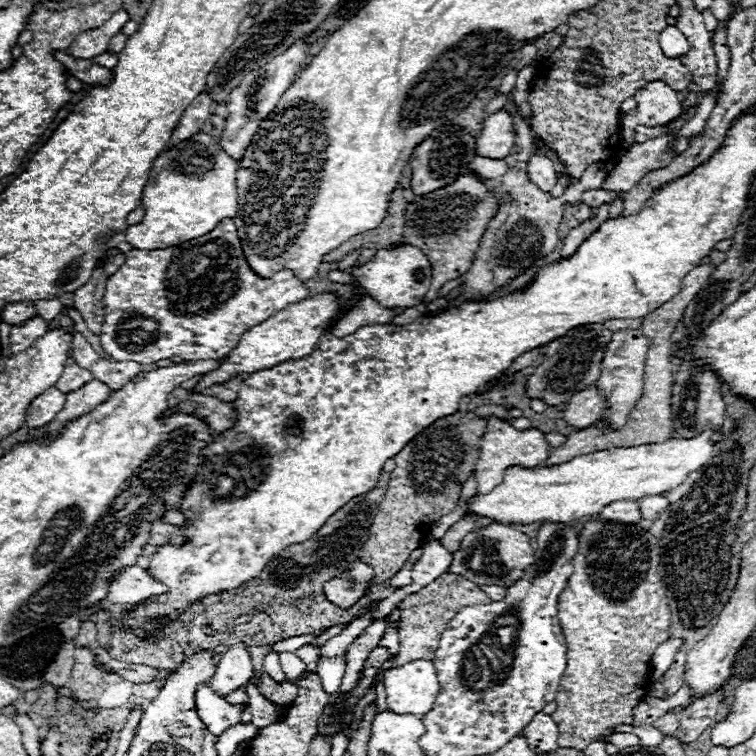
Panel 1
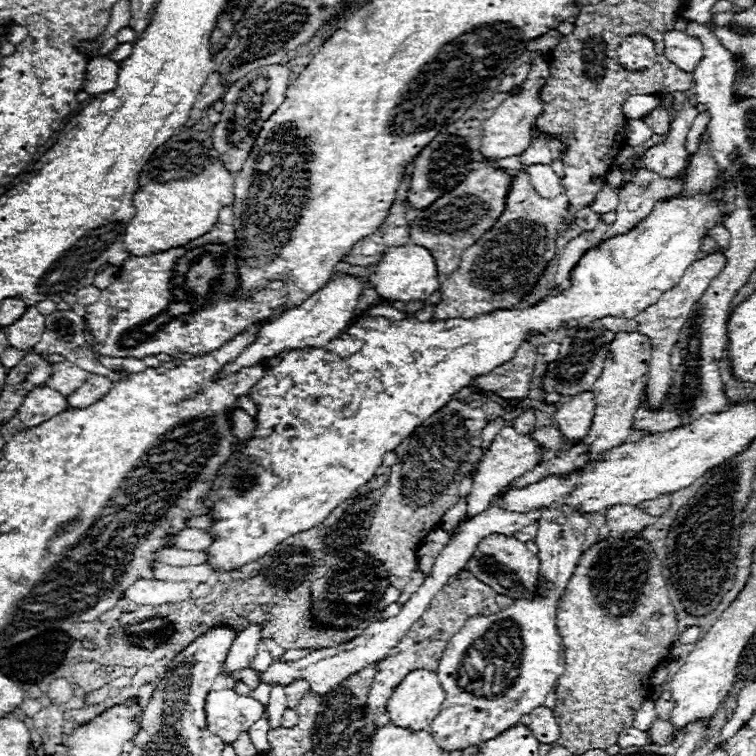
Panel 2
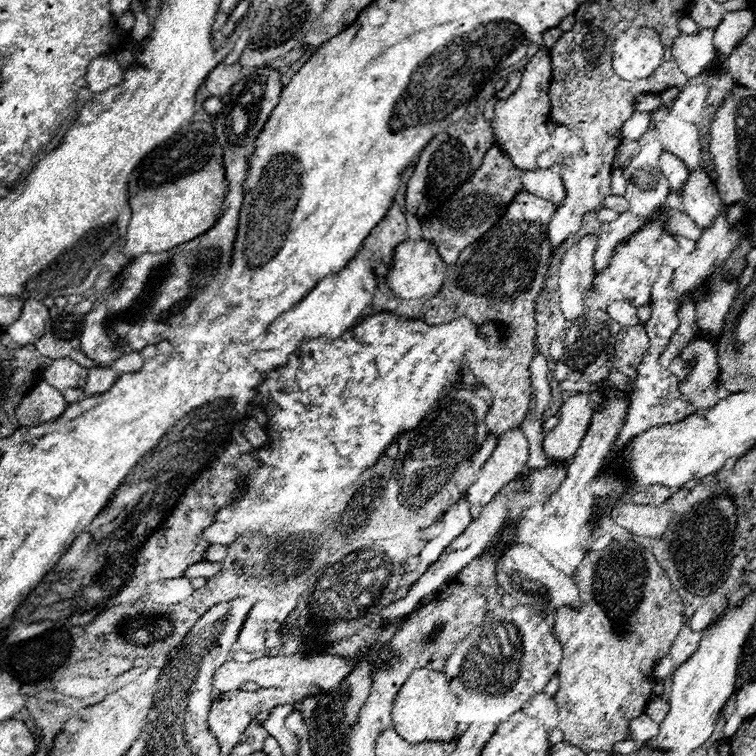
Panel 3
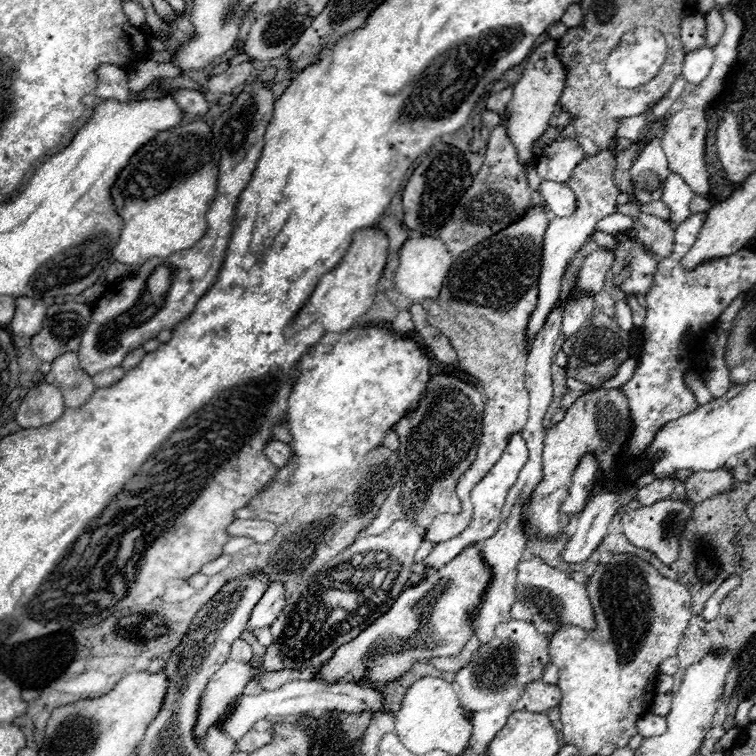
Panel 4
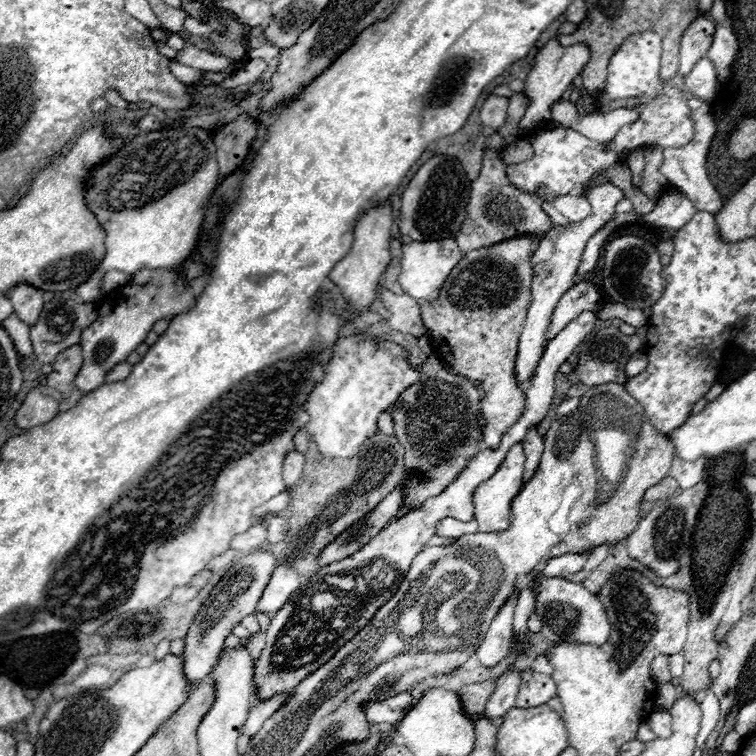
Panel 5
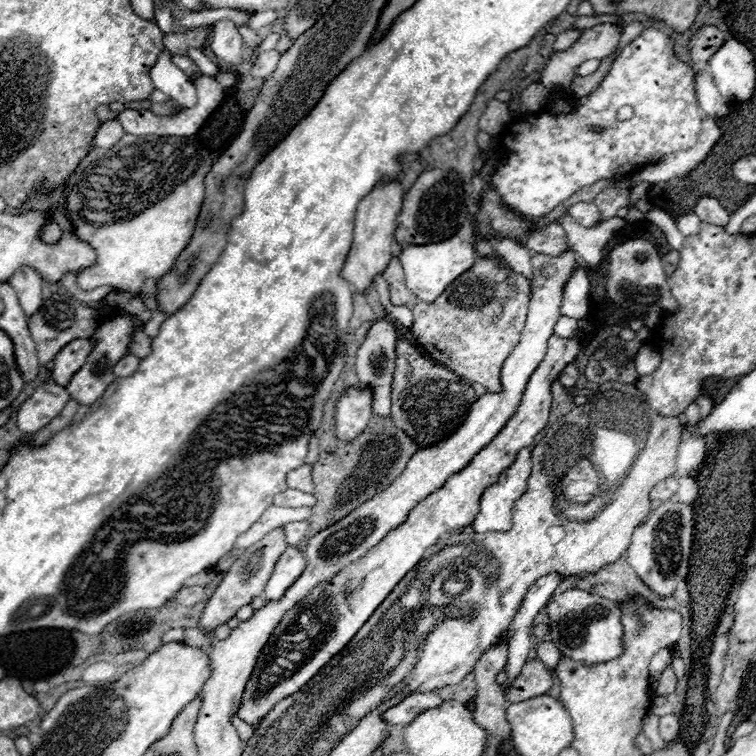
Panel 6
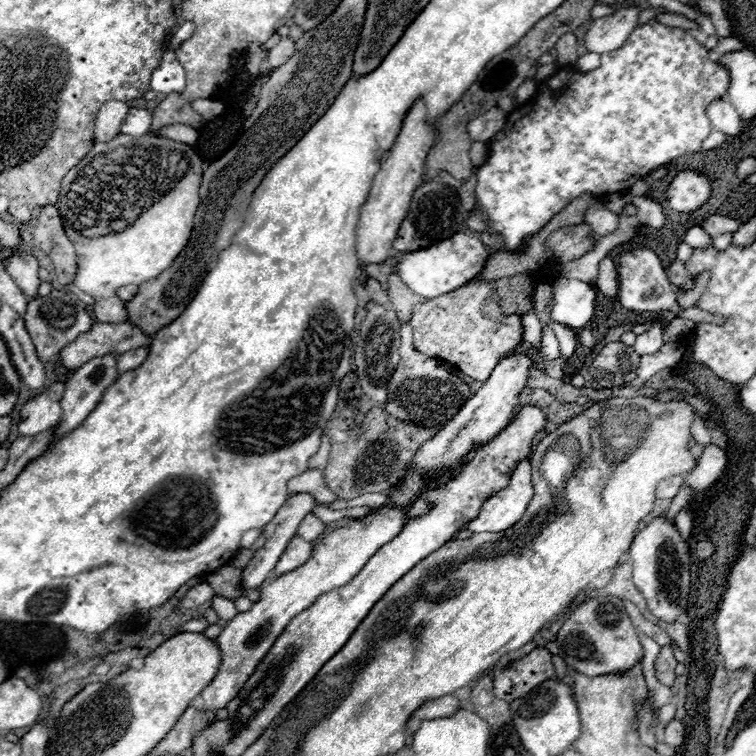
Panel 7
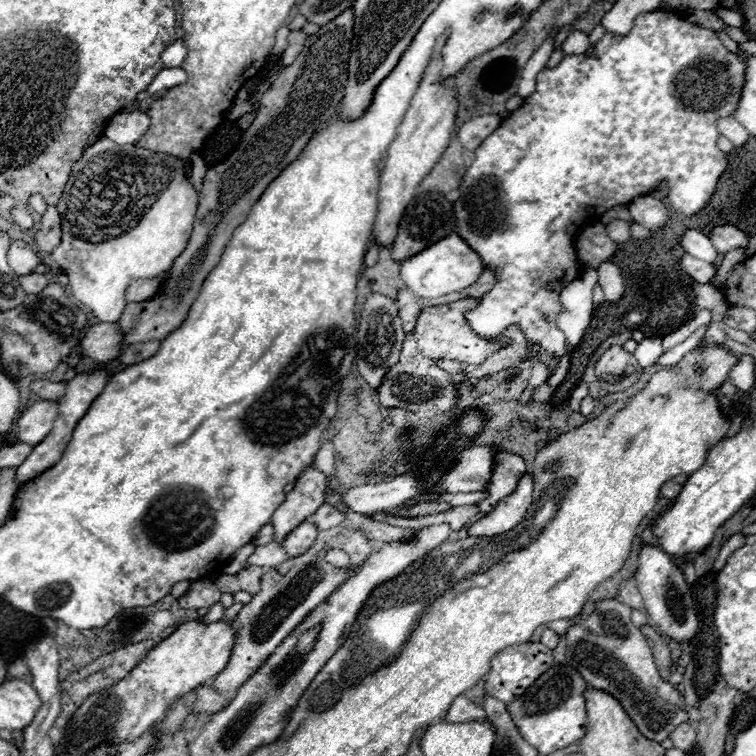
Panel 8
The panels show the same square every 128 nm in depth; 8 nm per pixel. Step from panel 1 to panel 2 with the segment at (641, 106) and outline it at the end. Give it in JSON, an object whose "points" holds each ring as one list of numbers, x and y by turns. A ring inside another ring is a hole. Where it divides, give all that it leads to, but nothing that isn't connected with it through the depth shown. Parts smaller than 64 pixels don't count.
{"points":[[656,108,654,112,650,112,644,122,656,132,656,134,668,134,670,130,670,122,672,122,672,111,666,108]]}

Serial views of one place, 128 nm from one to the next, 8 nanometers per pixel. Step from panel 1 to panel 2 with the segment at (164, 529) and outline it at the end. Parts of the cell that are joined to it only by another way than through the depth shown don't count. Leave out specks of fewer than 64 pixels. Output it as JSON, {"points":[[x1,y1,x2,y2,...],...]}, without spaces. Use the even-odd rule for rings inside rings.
{"points":[[186,528,178,536,174,536,174,546,182,550,206,550,214,542,214,536,210,536,202,528]]}

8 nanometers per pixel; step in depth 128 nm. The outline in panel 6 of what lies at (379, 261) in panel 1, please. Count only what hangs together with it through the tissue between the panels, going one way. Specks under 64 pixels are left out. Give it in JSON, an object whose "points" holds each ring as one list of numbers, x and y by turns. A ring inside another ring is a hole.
{"points":[[454,236,438,244,406,246,400,254,400,262,404,268,406,286,416,294,416,298,424,302,434,302,446,290,446,286,450,286,462,272,472,268,472,264,476,262,476,250,472,242,462,240,460,236]]}

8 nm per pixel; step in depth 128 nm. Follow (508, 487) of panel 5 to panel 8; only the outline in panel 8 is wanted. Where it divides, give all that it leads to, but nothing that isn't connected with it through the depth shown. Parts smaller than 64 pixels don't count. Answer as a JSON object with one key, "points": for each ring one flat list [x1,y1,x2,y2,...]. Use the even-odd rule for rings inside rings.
{"points":[[522,476,518,488,504,498,490,514,468,526,468,536,498,536,518,526,532,504,532,478]]}

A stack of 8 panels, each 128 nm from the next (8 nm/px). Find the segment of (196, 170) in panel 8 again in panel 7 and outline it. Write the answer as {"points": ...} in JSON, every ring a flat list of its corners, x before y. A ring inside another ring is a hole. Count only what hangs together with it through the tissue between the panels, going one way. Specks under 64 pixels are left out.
{"points":[[174,124,174,126,166,126,162,130,162,136,170,138,170,140,178,140,178,142,184,142,184,144,190,144,190,146,196,146,196,140,198,140,198,132,190,126,184,126,184,124]]}

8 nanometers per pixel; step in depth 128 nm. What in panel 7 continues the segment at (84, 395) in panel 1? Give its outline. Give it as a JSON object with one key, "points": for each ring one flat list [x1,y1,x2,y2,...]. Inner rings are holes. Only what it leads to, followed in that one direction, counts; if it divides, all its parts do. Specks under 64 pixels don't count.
{"points":[[146,346,146,348,136,348,136,350,128,350,126,354,120,354,118,360,116,360,118,372,124,374,124,372,128,372,128,370,138,368,138,366,148,358,148,354,150,354,150,346]]}

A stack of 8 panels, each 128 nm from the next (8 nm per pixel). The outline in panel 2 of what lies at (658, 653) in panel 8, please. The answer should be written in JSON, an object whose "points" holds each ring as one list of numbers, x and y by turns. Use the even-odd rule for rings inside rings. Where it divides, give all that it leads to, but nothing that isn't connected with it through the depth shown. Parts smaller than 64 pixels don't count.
{"points":[[656,720,652,726,650,726,650,736,656,744,668,744,674,736,672,736,672,724,670,722,664,722,664,720]]}

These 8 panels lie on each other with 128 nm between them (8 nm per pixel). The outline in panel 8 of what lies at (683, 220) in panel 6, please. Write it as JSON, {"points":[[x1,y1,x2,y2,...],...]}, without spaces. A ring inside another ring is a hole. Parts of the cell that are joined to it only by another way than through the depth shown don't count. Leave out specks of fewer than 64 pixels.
{"points":[[688,230,688,232,682,236,680,244,682,244,682,248,684,248,690,256,694,256,694,258,698,258,698,260,704,260,704,262,708,262,708,264,714,264,714,260,716,260,716,248,714,248,714,244,710,242,710,238,704,236,702,232,698,232,698,230]]}

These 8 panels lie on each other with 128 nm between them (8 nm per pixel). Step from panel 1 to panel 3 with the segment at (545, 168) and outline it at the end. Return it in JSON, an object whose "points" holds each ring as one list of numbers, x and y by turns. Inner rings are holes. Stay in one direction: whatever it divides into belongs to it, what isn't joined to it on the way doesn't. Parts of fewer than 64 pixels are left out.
{"points":[[554,170,526,172,522,174,522,182,524,182,526,192,542,200,550,200,556,208,560,208,566,198,566,188,564,188,560,172,554,172]]}

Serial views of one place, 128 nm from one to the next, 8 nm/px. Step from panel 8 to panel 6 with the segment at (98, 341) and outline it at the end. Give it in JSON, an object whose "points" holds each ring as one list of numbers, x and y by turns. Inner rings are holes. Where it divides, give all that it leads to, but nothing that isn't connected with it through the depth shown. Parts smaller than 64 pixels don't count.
{"points":[[138,326,138,328,134,328,134,336,132,336,132,340,130,340,128,352,144,358,144,356,150,354,150,342,152,342,152,340,150,340,150,336,146,336,144,326],[78,338,66,344,54,358,54,368,52,368,54,382,66,386,68,380,84,366,86,356,92,352,92,346,94,344,90,338]]}

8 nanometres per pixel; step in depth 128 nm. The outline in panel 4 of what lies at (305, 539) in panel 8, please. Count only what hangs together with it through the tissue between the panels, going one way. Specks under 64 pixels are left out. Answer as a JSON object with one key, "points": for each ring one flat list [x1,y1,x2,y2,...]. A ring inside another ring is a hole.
{"points":[[274,580,268,590,264,592,262,600,258,600,258,604,254,606,254,612,248,620,248,628,258,628,258,626,270,626,278,614,282,612,286,604,286,588,284,582]]}

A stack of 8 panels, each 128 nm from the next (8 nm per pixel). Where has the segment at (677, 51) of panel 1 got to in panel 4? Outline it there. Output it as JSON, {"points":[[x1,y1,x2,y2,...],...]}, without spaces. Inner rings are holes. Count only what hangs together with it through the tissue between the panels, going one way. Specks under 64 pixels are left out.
{"points":[[700,48,696,52,686,54,682,74,690,84,698,86,710,74,712,64,714,64,714,52,710,48]]}

